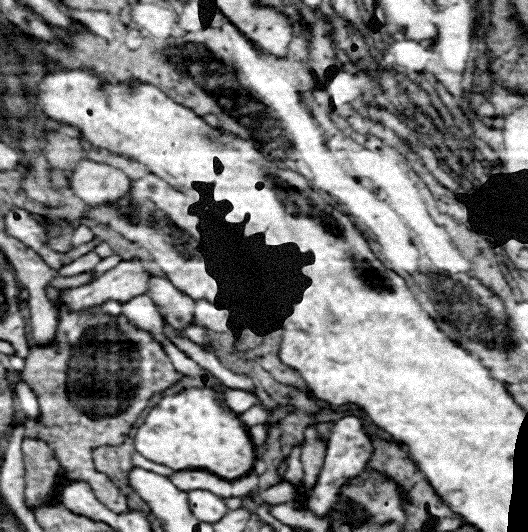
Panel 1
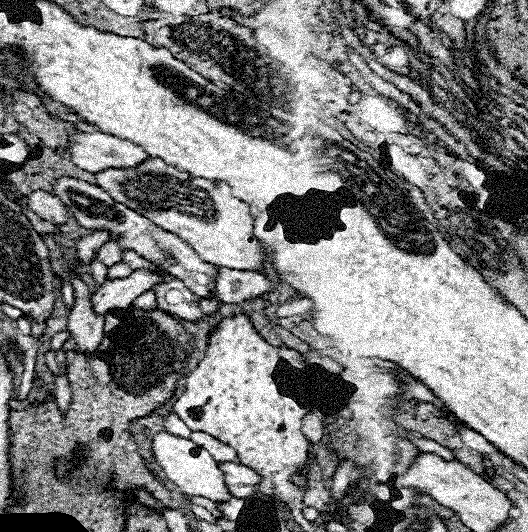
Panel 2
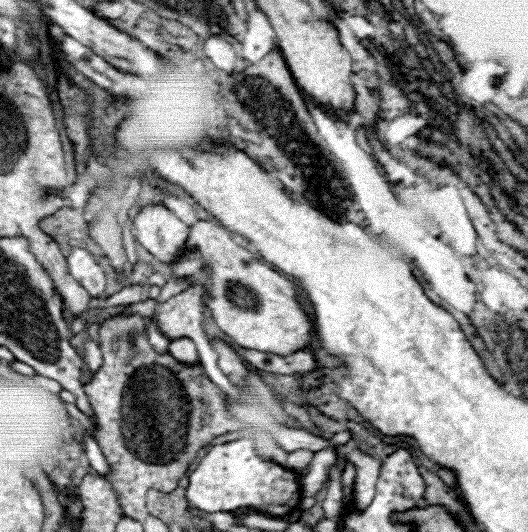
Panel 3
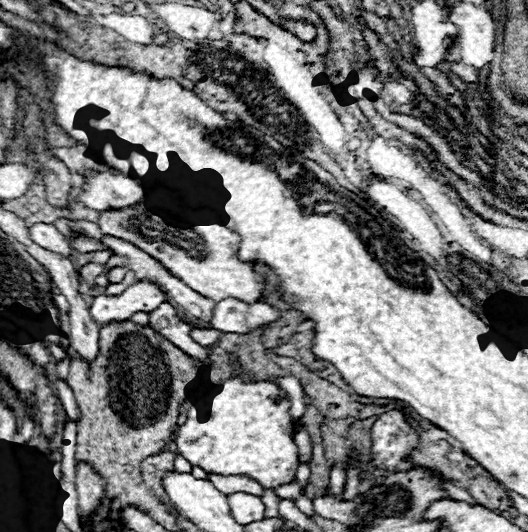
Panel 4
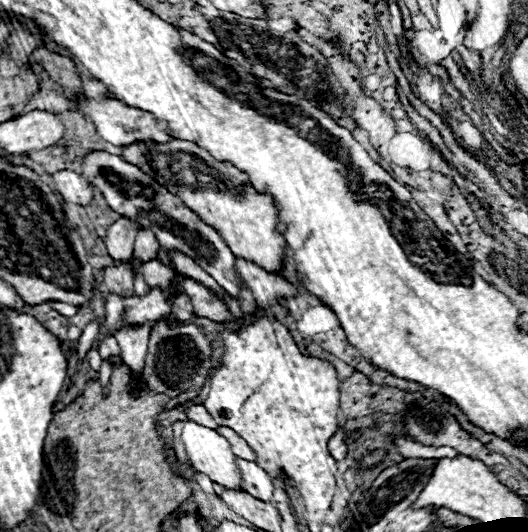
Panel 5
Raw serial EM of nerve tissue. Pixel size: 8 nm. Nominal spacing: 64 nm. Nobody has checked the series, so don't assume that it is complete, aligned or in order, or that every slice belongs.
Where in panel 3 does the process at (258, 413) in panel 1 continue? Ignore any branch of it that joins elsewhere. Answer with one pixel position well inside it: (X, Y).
(296, 461)

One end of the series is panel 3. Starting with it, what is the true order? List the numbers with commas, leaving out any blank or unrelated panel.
3, 1, 4, 2, 5

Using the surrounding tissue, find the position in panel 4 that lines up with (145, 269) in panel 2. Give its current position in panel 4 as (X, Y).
(135, 293)

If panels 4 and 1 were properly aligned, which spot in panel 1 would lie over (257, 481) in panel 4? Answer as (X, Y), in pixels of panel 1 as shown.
(213, 477)

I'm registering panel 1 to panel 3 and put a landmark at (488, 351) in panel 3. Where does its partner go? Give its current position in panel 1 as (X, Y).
(438, 310)

